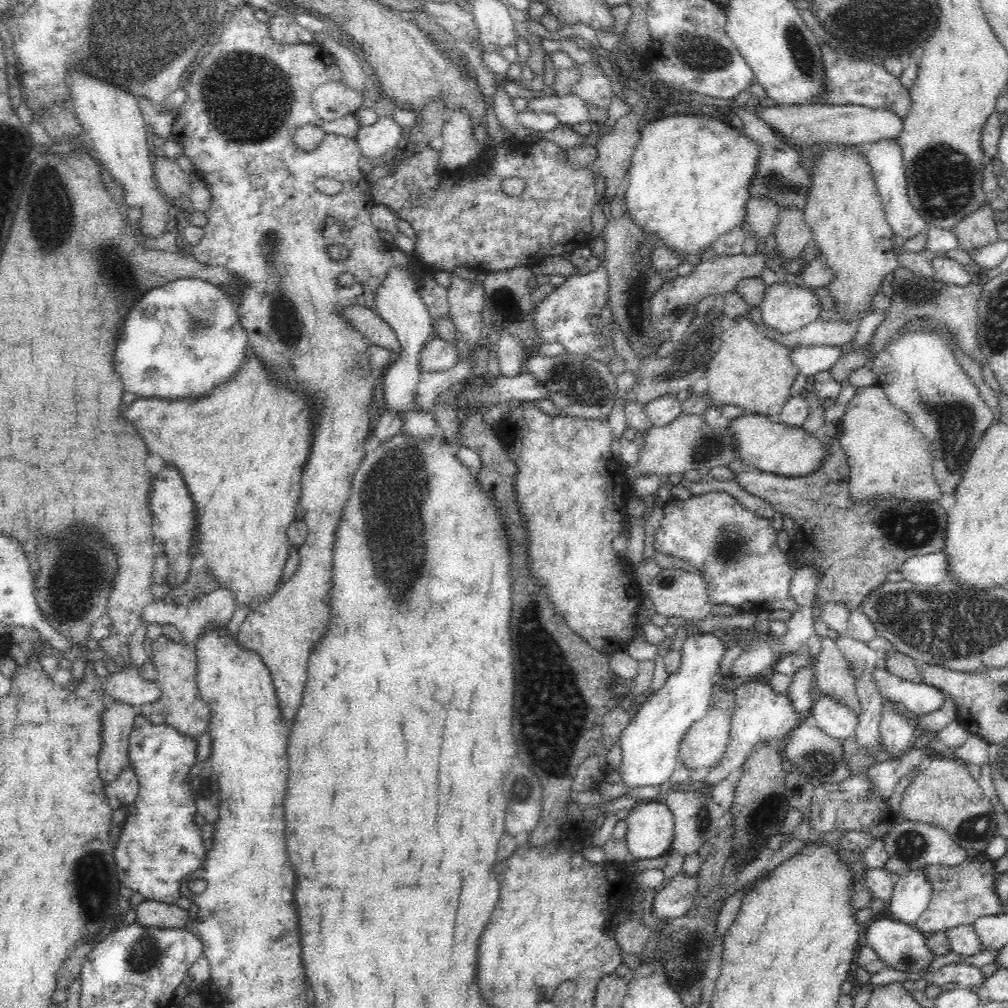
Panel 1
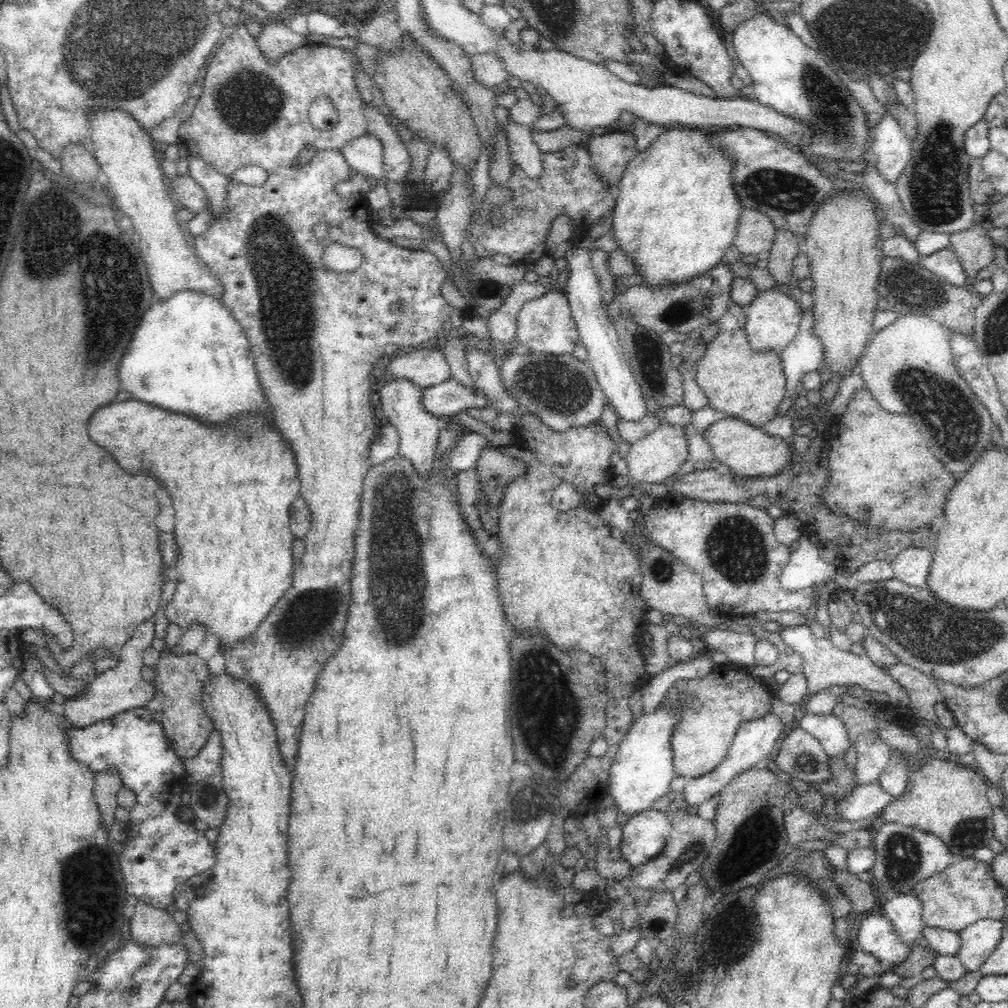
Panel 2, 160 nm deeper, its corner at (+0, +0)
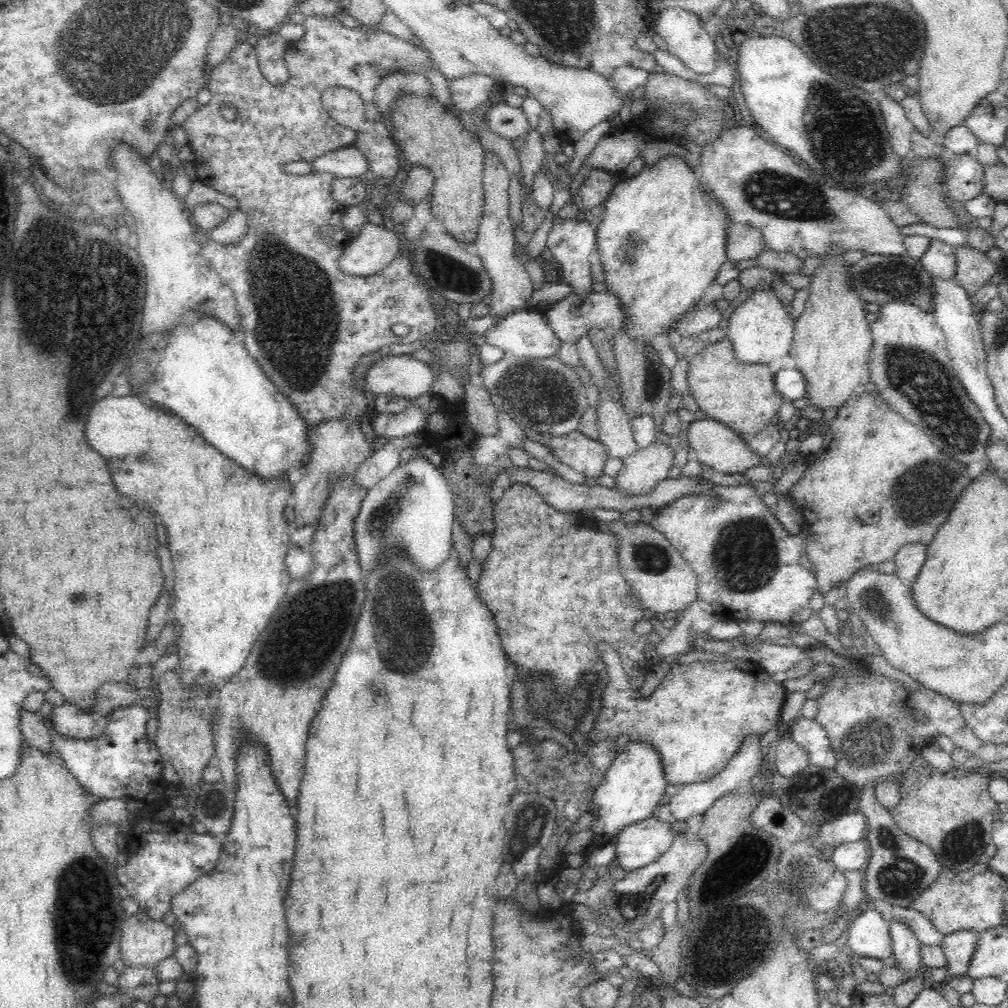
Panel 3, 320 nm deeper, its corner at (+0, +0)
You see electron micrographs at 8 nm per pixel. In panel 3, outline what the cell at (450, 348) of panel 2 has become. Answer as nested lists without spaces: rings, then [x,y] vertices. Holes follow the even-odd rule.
[[[477,377],[466,382],[466,394],[463,402],[465,421],[472,426],[481,438],[495,437],[500,432],[497,415],[498,409],[492,404],[492,401],[490,401],[490,395],[488,395],[488,392],[482,384],[479,383]]]

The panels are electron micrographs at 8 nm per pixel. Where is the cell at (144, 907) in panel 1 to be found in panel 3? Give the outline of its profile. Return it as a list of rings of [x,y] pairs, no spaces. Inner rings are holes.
[[[138,911],[134,915],[126,916],[122,923],[120,941],[120,956],[126,967],[153,968],[164,958],[171,956],[175,951],[174,929],[163,921],[152,920],[145,912]]]

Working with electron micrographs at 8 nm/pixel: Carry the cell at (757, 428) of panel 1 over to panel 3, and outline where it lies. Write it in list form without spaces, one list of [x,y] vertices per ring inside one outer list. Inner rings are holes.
[[[710,417],[698,420],[695,418],[686,429],[686,436],[690,449],[696,453],[697,461],[706,464],[718,472],[736,474],[744,472],[750,466],[760,464],[760,457],[750,451],[746,437],[742,437],[732,429]]]

